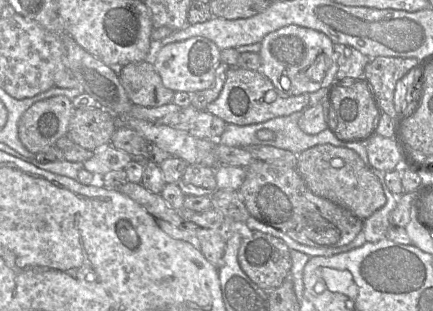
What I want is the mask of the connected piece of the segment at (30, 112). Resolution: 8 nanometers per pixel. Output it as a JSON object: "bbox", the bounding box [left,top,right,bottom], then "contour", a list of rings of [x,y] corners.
{"bbox":[18,96,76,153],"contour":[[[53,96],[31,105],[18,122],[18,136],[25,148],[41,153],[66,136],[76,109],[65,96]]]}

